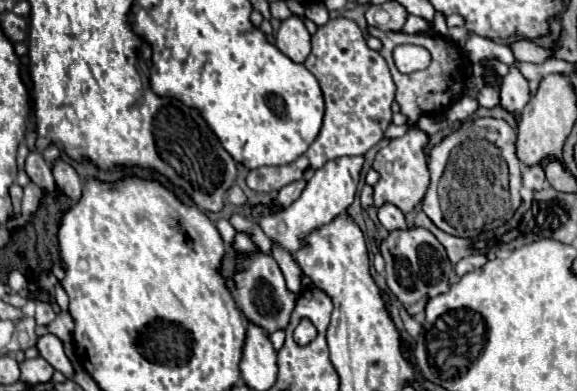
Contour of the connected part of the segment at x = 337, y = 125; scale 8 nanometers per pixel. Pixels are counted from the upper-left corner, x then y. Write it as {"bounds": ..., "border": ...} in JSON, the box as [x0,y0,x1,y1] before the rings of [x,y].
{"bounds":[247,18,395,192],"border":[[[333,18],[325,26],[319,26],[317,32],[313,34],[313,50],[307,56],[305,66],[319,80],[323,96],[325,96],[325,118],[323,118],[321,132],[319,132],[317,140],[309,146],[309,150],[303,156],[299,156],[295,162],[285,164],[285,166],[263,166],[263,168],[251,170],[247,176],[247,186],[257,192],[273,192],[291,182],[309,180],[315,174],[315,170],[319,170],[329,160],[335,160],[341,156],[363,156],[371,146],[381,142],[383,132],[391,124],[391,102],[395,100],[395,84],[391,80],[387,62],[383,60],[383,56],[379,56],[379,52],[371,50],[365,44],[363,32],[359,30],[359,26],[353,20]]]}

